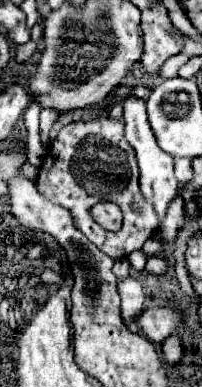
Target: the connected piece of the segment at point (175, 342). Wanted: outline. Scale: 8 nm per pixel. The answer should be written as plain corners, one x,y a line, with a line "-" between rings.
172,333
168,339
164,339
160,343
160,349
162,349
162,359
166,365
176,365
182,361
184,357
184,345
182,345
182,339
178,333

